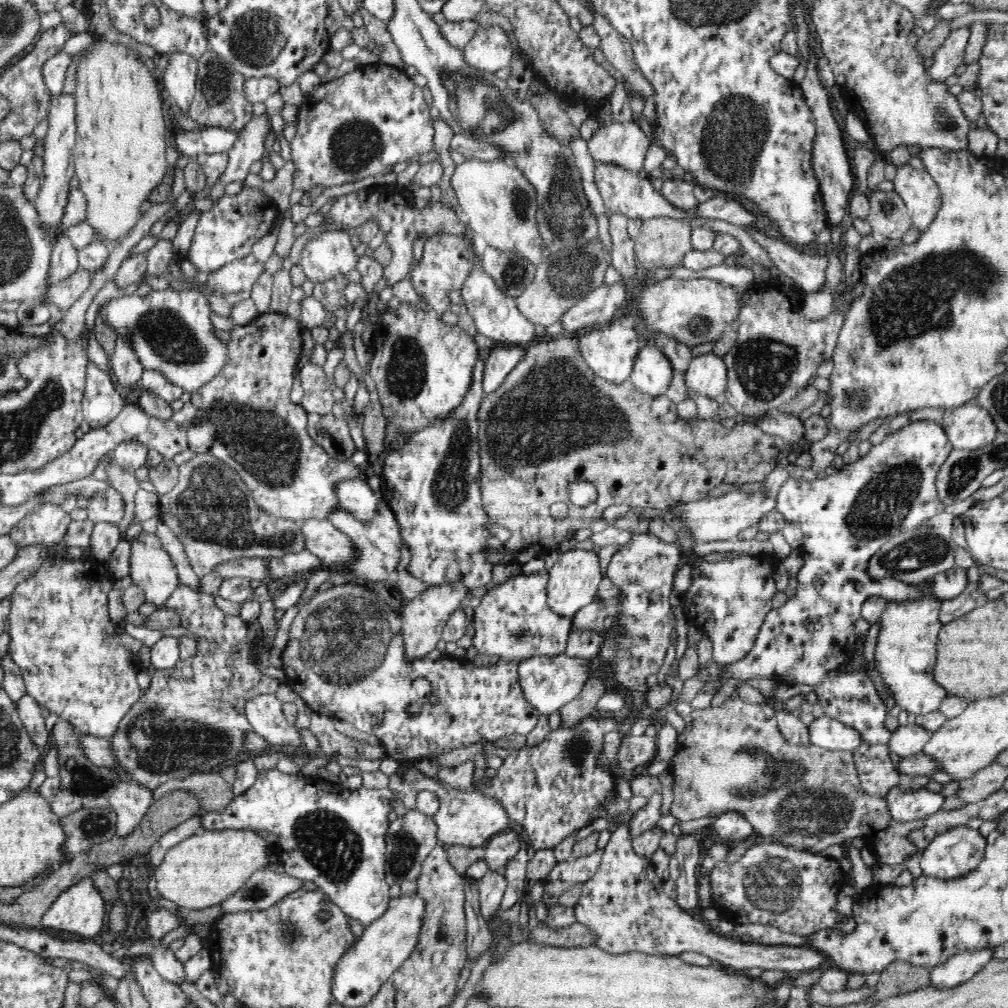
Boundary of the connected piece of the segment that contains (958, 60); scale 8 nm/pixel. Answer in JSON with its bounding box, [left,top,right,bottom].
[928,27,970,82]

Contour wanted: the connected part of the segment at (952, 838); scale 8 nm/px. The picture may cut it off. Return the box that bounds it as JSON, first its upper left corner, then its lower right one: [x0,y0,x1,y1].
[920,826,987,880]

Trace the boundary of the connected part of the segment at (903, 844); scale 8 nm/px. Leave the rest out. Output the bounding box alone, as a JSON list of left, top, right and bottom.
[670,694,924,865]

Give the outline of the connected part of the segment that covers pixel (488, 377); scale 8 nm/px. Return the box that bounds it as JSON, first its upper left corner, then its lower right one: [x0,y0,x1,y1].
[482,345,524,395]

